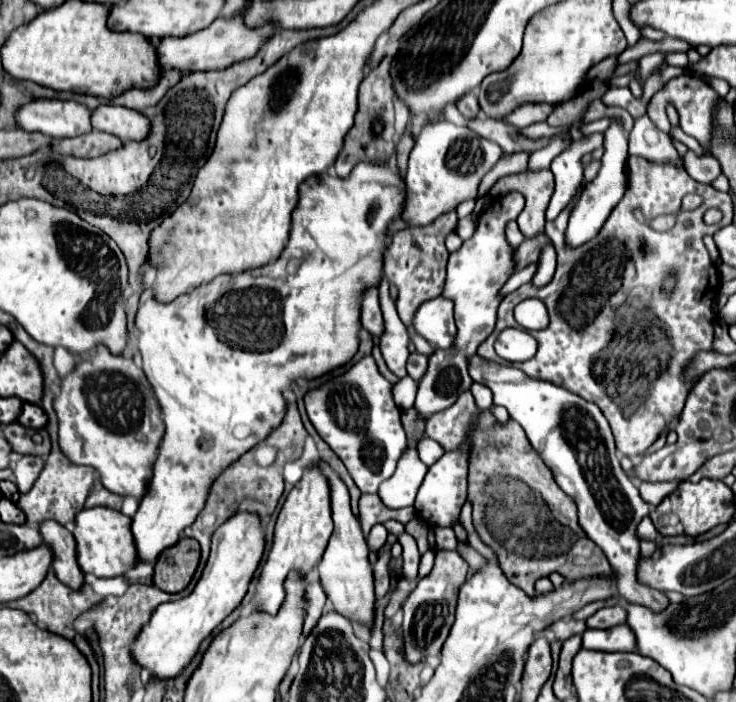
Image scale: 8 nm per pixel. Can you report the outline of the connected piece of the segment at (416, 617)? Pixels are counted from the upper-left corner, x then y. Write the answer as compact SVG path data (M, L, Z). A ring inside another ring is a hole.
M438 550L436 552L436 562L432 572L418 582L418 586L410 592L406 598L402 612L404 612L404 622L402 622L402 638L404 638L404 660L408 664L418 664L426 660L428 656L436 656L442 650L442 644L452 628L454 622L454 610L456 610L456 598L458 598L458 588L462 586L462 580L468 576L468 564L460 558L460 554Z

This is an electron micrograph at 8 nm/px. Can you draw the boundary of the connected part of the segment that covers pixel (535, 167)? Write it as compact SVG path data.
M548 144L546 148L542 148L542 150L534 152L534 154L530 156L528 170L530 170L530 172L538 172L538 170L542 170L542 168L548 168L548 166L550 166L550 162L552 162L552 158L548 156L548 152L552 152L552 146L550 146L550 144Z

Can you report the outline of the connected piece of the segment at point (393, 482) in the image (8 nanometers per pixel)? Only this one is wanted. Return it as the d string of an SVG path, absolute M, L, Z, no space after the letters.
M406 450L406 456L398 462L398 468L392 478L380 484L378 496L388 508L406 508L414 506L416 492L426 476L428 466L420 462L416 450Z

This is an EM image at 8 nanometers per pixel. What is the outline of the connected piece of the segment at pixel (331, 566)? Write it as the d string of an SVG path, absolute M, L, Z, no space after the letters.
M316 460L314 462L322 476L328 480L330 486L330 506L332 506L332 520L334 520L334 534L330 536L328 548L318 564L320 582L328 594L328 600L332 606L344 614L346 618L358 620L358 622L372 622L374 620L374 578L372 578L372 566L368 562L368 546L364 540L364 534L360 530L358 518L350 510L350 496L346 484L340 480L340 476L330 468L328 462Z

